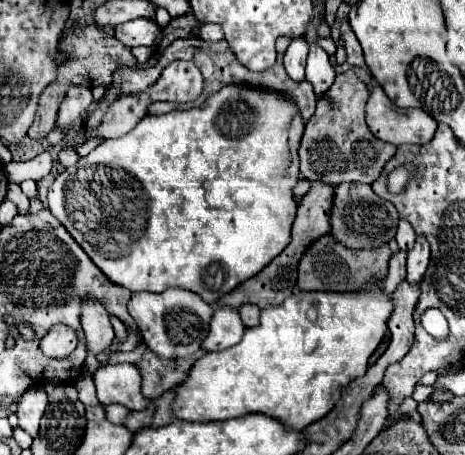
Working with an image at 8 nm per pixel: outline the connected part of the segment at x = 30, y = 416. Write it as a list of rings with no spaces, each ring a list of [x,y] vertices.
[[[42,386],[30,388],[28,392],[24,392],[24,396],[18,402],[16,416],[20,420],[20,428],[28,432],[32,438],[38,434],[38,424],[40,424],[40,418],[44,416],[46,406],[48,406],[48,394],[44,392]]]

